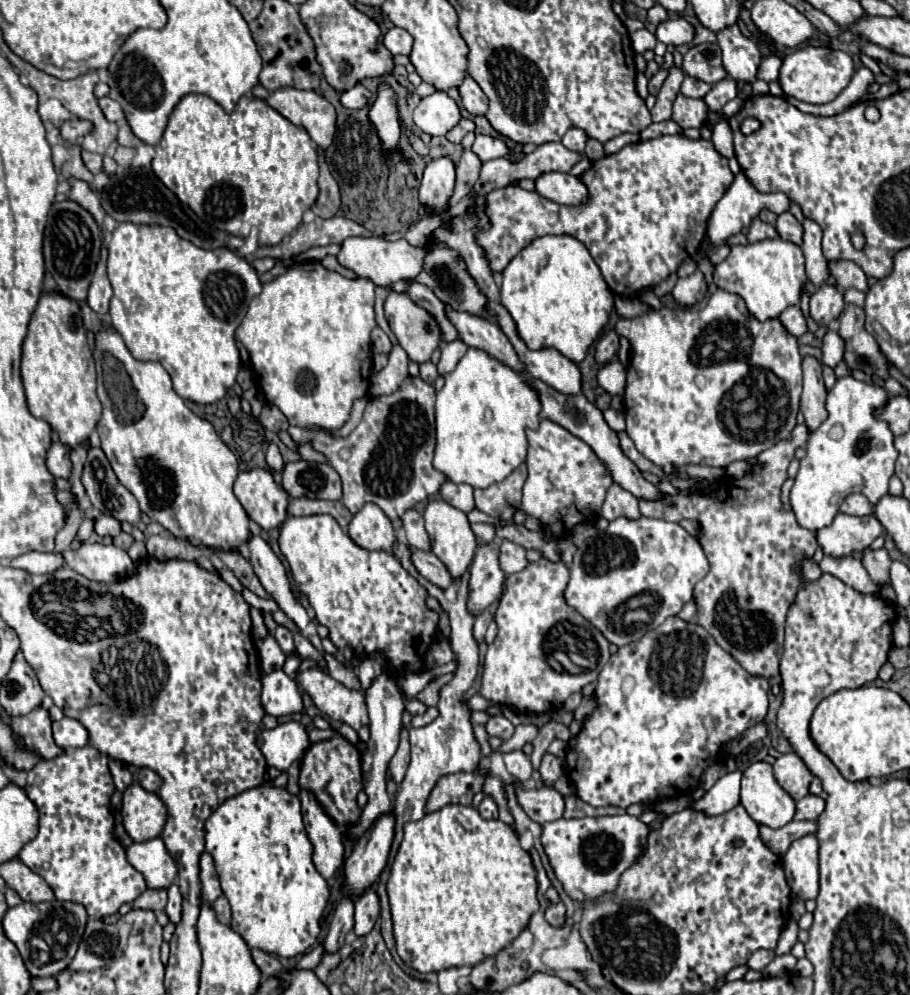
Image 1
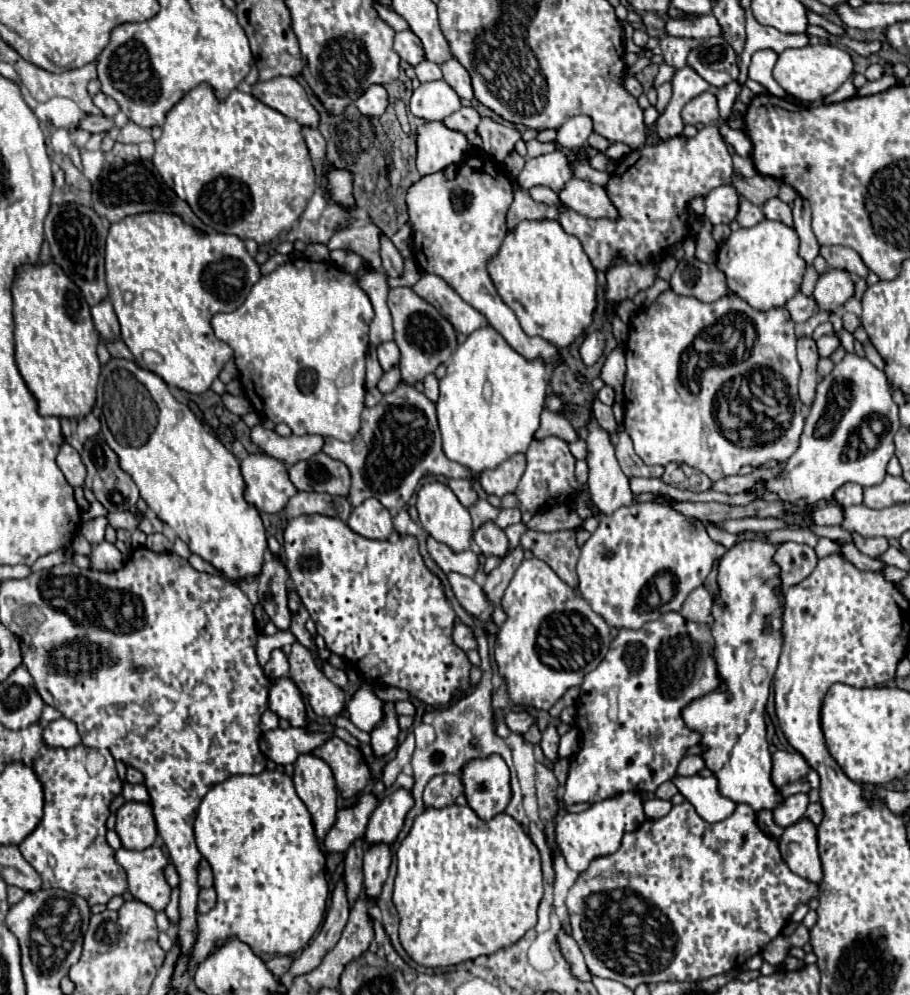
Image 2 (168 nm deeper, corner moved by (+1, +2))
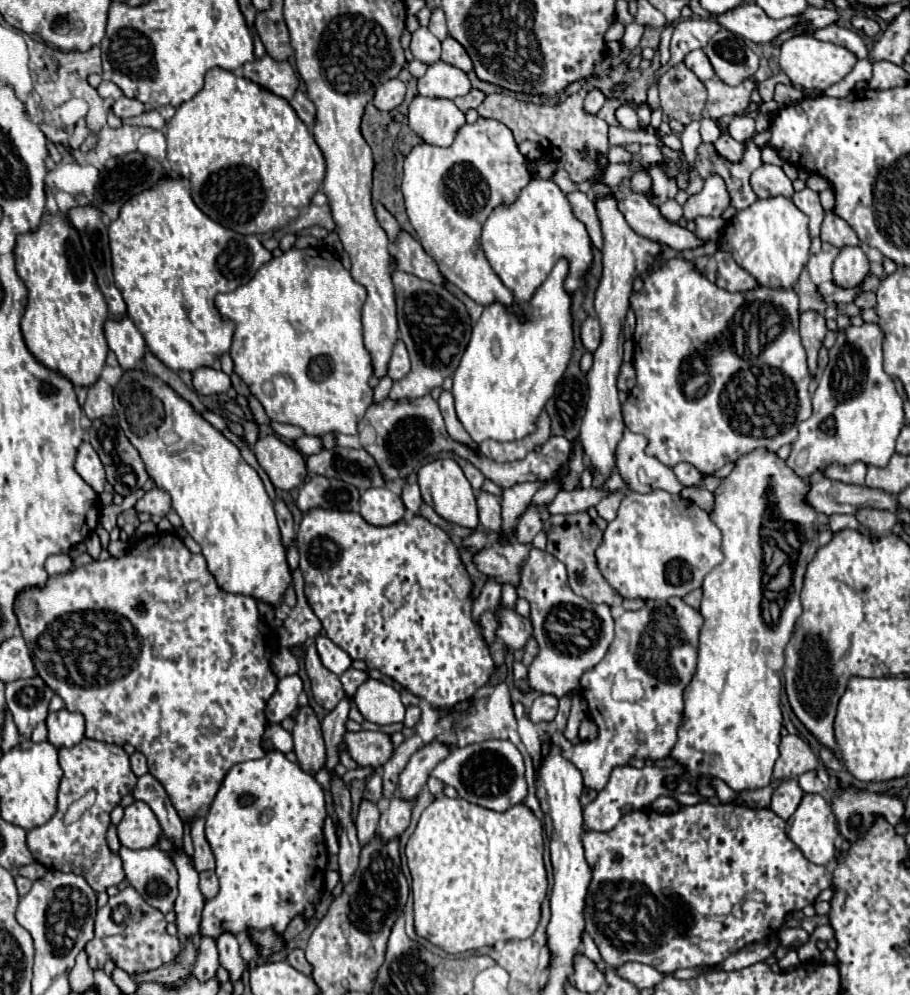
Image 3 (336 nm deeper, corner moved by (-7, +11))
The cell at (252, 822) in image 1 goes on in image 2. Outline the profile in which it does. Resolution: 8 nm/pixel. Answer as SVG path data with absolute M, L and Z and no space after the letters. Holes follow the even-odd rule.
M263 770L255 776L233 776L213 786L197 810L195 840L201 856L213 870L217 904L209 914L197 916L195 942L189 952L191 978L197 966L229 936L245 942L255 954L295 954L309 944L323 920L329 894L325 880L325 854L315 836L313 818L297 796L293 780L285 772Z

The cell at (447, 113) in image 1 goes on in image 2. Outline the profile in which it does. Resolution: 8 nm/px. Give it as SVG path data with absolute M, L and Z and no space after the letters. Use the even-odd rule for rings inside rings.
M445 80L419 84L411 96L411 112L423 120L443 120L461 108L461 98Z

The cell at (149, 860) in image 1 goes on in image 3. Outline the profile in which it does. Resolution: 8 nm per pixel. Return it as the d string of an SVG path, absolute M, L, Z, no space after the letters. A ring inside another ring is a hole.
M157 845L149 847L149 849L127 849L121 847L119 851L121 861L123 861L123 869L127 875L127 881L141 893L141 897L157 907L161 913L167 913L173 909L173 903L177 899L177 867L173 863L173 859L169 857L169 853L161 851Z

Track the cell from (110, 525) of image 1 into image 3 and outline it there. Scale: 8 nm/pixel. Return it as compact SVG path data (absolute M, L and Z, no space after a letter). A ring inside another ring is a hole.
M153 487L151 491L147 491L137 503L135 503L135 511L137 513L149 513L153 515L153 519L161 519L167 515L167 511L171 509L171 501L169 495L157 487Z

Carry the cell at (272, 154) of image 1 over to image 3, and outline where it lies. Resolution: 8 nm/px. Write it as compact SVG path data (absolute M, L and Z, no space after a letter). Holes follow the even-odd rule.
M211 69L205 75L203 89L191 101L177 107L175 117L165 125L163 133L167 137L169 168L179 170L180 176L191 181L195 205L213 221L241 235L275 231L299 217L321 189L325 177L323 155L295 109L283 97L225 69Z

